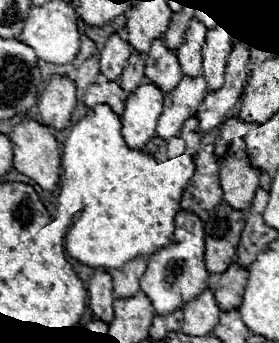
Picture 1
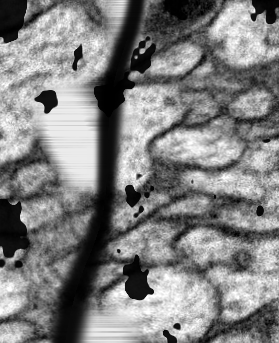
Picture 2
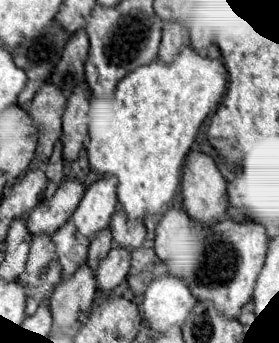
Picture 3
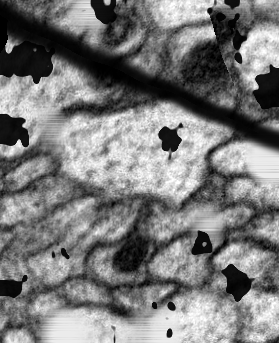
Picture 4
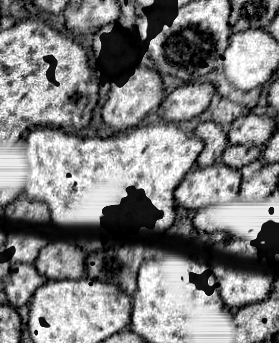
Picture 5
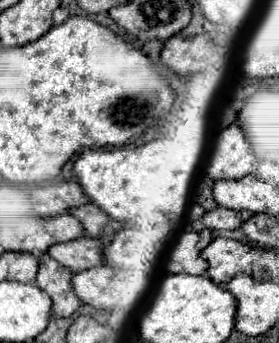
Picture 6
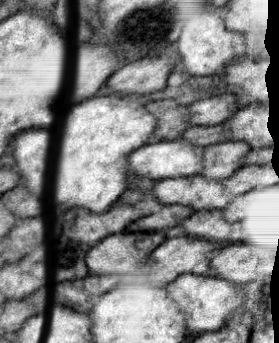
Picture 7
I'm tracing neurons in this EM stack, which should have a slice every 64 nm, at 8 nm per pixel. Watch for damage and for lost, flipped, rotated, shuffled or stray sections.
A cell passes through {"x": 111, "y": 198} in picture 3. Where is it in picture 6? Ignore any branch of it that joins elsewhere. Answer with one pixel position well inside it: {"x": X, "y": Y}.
{"x": 225, "y": 156}

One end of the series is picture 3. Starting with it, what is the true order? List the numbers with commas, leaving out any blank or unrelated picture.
3, 5, 1, 7, 4, 2, 6

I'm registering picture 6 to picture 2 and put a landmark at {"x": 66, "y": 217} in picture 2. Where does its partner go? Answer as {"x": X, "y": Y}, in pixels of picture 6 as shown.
{"x": 80, "y": 240}

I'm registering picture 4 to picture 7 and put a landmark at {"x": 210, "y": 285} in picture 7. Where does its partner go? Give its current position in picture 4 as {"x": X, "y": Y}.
{"x": 263, "y": 298}

